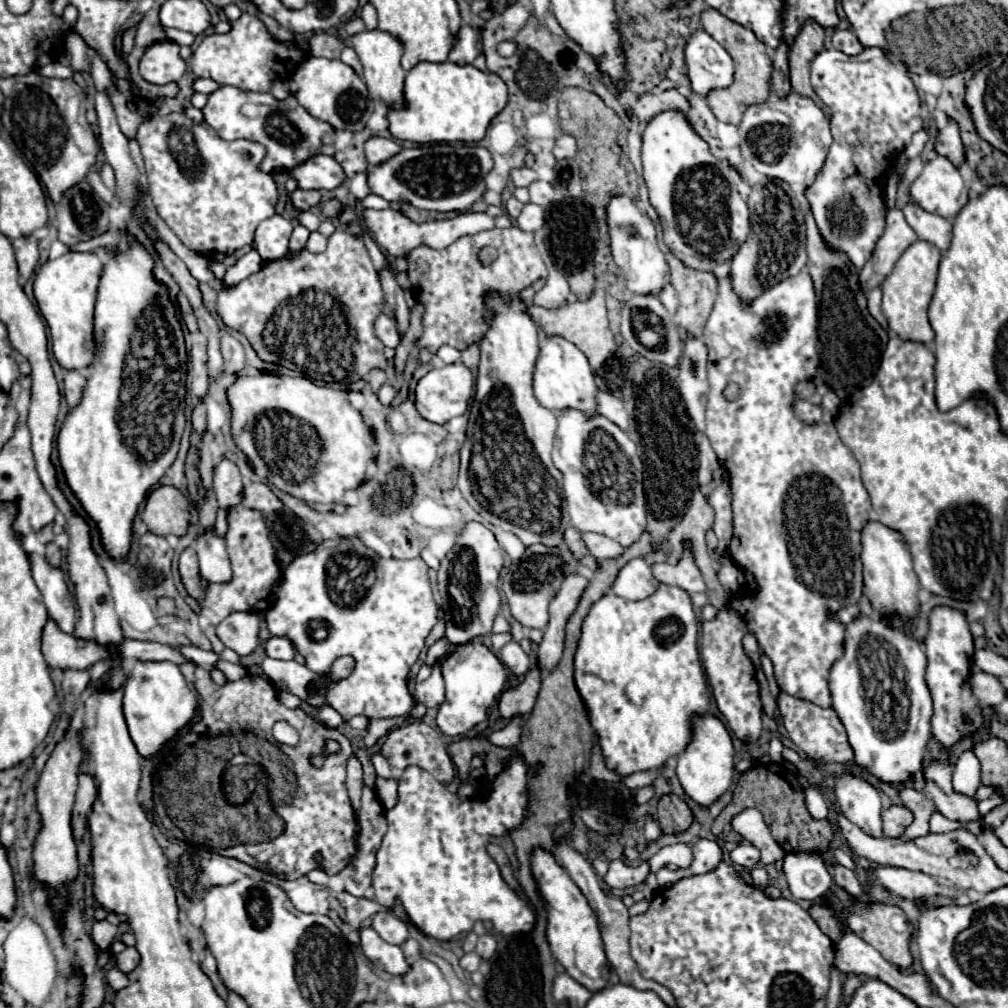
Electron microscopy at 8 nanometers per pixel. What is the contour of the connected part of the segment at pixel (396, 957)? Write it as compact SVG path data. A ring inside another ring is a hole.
M361 928L361 948L365 956L381 970L387 970L389 974L405 974L409 970L409 964L405 962L403 950L395 944L389 944L381 940L381 936L373 928Z

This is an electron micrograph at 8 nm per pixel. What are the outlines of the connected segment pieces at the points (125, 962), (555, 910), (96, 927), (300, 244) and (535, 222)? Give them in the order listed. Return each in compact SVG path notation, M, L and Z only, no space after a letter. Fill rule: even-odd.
M127 946L123 952L117 954L117 968L119 968L121 972L129 974L137 964L139 964L139 952L137 952L135 948L129 948L129 946Z
M535 848L531 854L531 866L533 866L533 876L537 880L541 896L547 902L546 938L549 940L553 956L565 966L569 976L573 976L581 986L589 988L591 992L599 992L601 988L607 986L609 962L605 958L595 912L589 908L587 898L573 884L573 880L567 876L565 868L553 858L553 854L545 852L543 848Z
M101 920L101 922L93 924L91 938L93 938L93 942L95 942L95 946L99 950L109 950L111 942L115 940L115 936L117 936L117 926L109 924L107 920Z
M297 224L297 226L293 228L291 240L289 240L289 248L291 248L291 252L299 252L299 250L303 250L307 238L309 238L309 230L307 230L305 226Z
M525 204L517 218L517 226L525 232L535 232L543 224L545 224L545 208L541 208L537 204Z

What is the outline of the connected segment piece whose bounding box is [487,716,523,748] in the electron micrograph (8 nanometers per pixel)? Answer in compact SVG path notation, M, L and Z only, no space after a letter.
M515 716L515 718L511 718L511 722L503 730L497 730L497 732L487 734L487 740L491 744L495 744L495 746L513 748L513 746L519 744L521 732L523 732L523 716Z

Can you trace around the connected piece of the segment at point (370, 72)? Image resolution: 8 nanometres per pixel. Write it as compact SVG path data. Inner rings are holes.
M375 28L375 30L363 30L355 36L351 36L347 40L347 44L353 46L353 50L361 58L363 78L365 78L371 98L387 108L401 108L403 106L403 82L405 82L405 70L399 64L399 60L403 56L401 42L393 34L381 32L379 28Z

